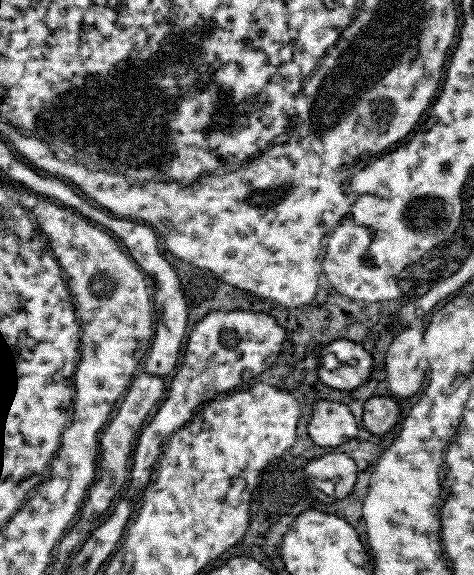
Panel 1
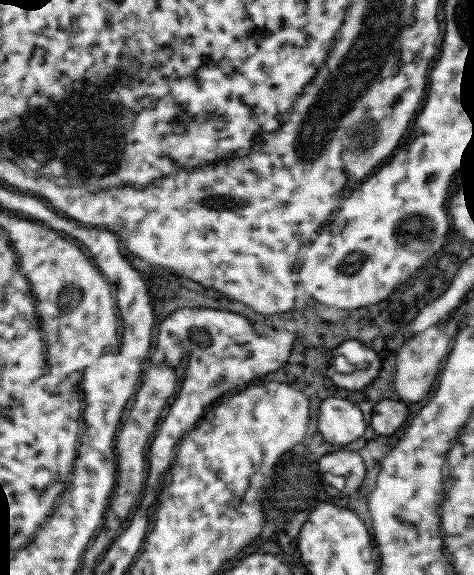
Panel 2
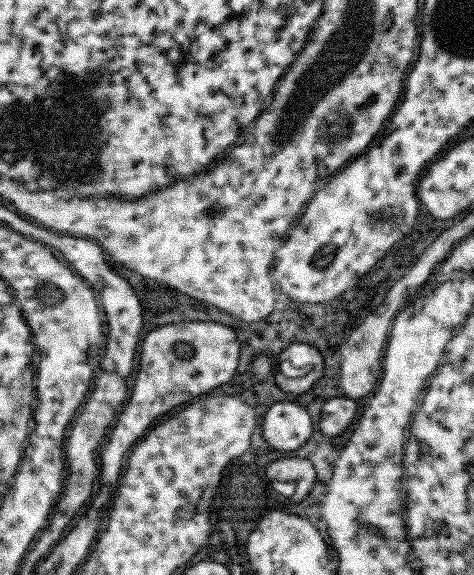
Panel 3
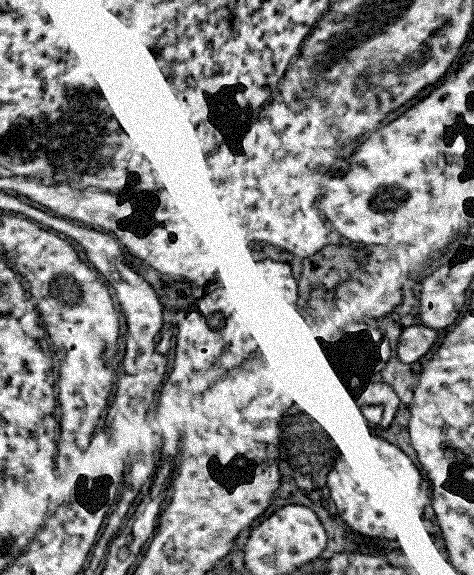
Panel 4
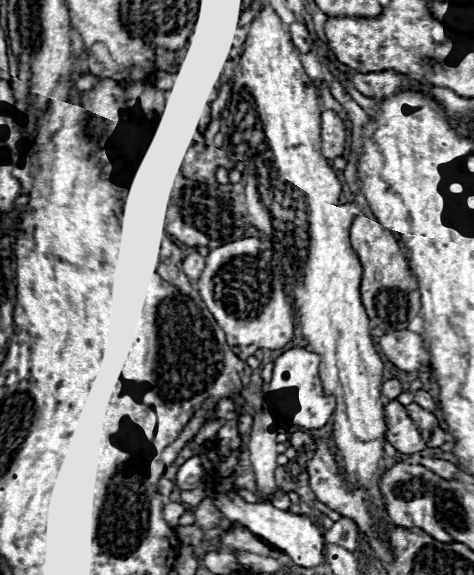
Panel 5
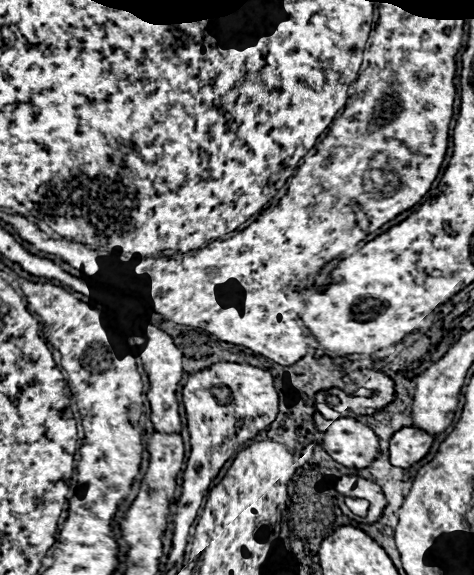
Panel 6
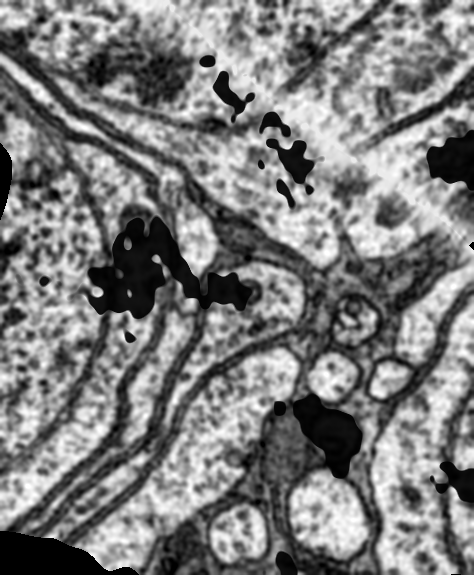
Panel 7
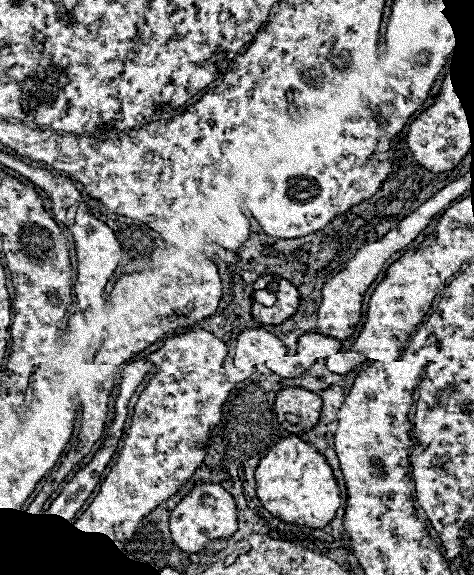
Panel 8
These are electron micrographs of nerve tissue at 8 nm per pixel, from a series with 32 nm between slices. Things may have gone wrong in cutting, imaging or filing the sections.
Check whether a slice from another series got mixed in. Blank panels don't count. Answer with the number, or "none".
5

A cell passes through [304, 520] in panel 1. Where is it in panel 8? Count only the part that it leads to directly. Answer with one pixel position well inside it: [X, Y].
[295, 483]

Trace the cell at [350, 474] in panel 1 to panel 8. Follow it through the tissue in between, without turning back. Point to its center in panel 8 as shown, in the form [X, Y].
[305, 404]

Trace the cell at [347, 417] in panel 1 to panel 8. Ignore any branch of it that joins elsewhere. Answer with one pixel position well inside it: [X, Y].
[259, 352]

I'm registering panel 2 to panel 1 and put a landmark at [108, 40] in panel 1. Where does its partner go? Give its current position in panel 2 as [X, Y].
[61, 62]

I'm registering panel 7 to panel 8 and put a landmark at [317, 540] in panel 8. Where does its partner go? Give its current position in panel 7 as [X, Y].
[342, 572]

